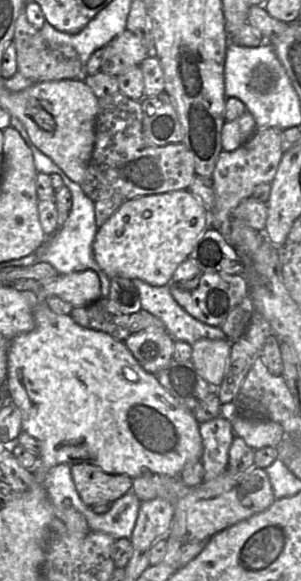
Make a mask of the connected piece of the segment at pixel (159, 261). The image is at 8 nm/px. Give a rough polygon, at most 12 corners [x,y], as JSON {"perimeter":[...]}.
{"perimeter":[[190,190],[126,200],[98,229],[110,278],[161,287],[209,226]]}

